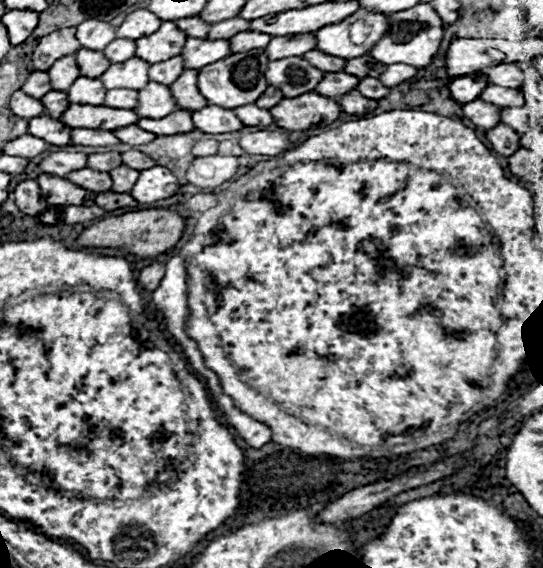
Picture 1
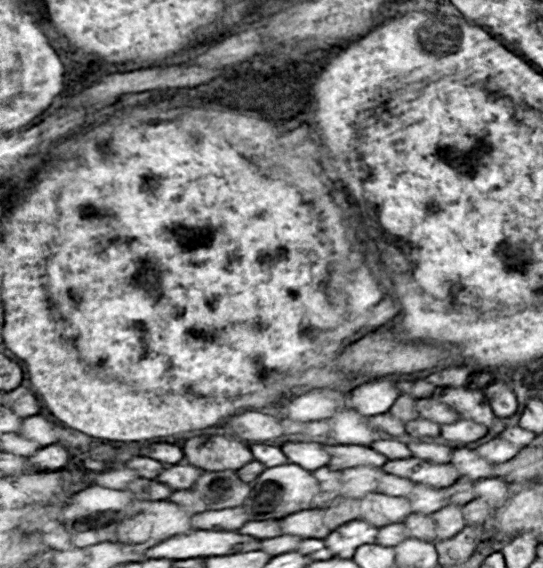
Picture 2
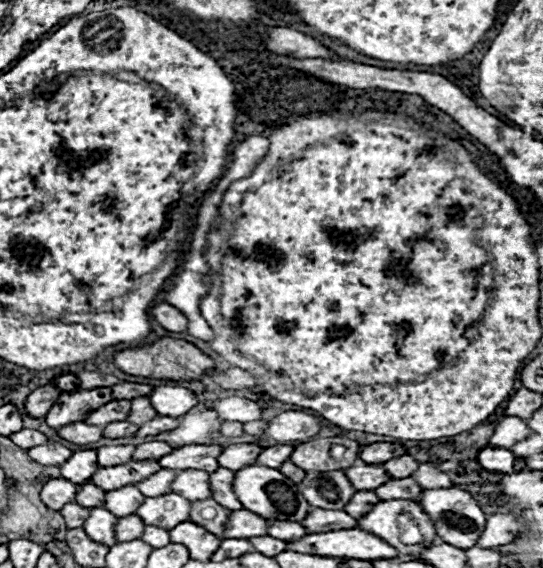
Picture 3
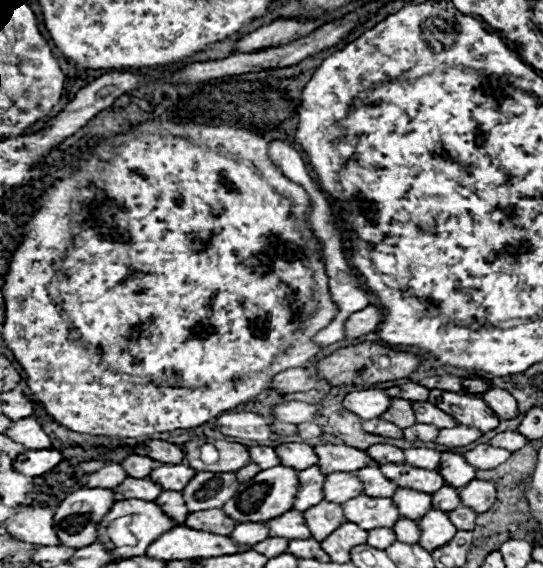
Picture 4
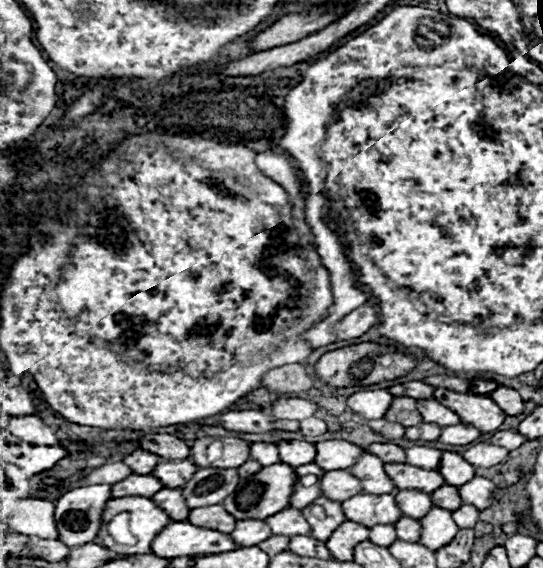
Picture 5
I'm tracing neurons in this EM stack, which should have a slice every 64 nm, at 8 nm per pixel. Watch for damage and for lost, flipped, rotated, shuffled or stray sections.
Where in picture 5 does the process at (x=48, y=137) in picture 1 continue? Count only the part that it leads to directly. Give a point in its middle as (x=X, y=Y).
(x=456, y=471)

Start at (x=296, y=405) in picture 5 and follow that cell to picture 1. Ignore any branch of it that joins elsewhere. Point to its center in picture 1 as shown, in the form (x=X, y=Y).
(x=209, y=171)

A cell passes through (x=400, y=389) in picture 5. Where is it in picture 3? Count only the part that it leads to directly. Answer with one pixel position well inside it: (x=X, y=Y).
(x=130, y=391)

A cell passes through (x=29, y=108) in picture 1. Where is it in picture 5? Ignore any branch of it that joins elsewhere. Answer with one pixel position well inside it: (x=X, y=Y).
(x=481, y=493)

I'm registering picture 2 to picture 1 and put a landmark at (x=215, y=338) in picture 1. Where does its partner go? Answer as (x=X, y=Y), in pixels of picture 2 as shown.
(x=334, y=237)

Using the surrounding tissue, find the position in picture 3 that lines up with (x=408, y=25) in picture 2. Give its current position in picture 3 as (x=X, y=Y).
(x=134, y=25)

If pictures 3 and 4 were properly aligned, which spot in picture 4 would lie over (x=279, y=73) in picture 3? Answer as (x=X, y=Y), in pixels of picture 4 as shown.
(x=263, y=73)

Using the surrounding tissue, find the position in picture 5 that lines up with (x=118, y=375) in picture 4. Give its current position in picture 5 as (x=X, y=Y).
(x=125, y=371)

